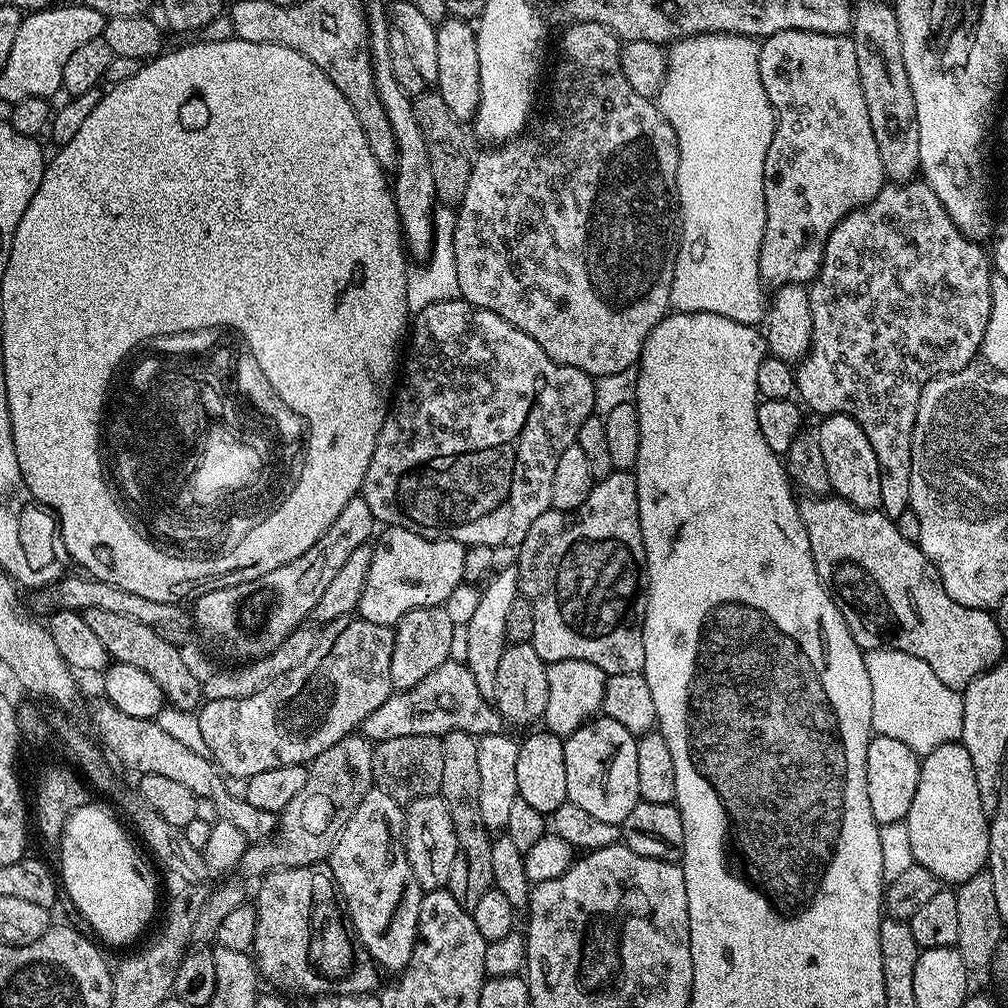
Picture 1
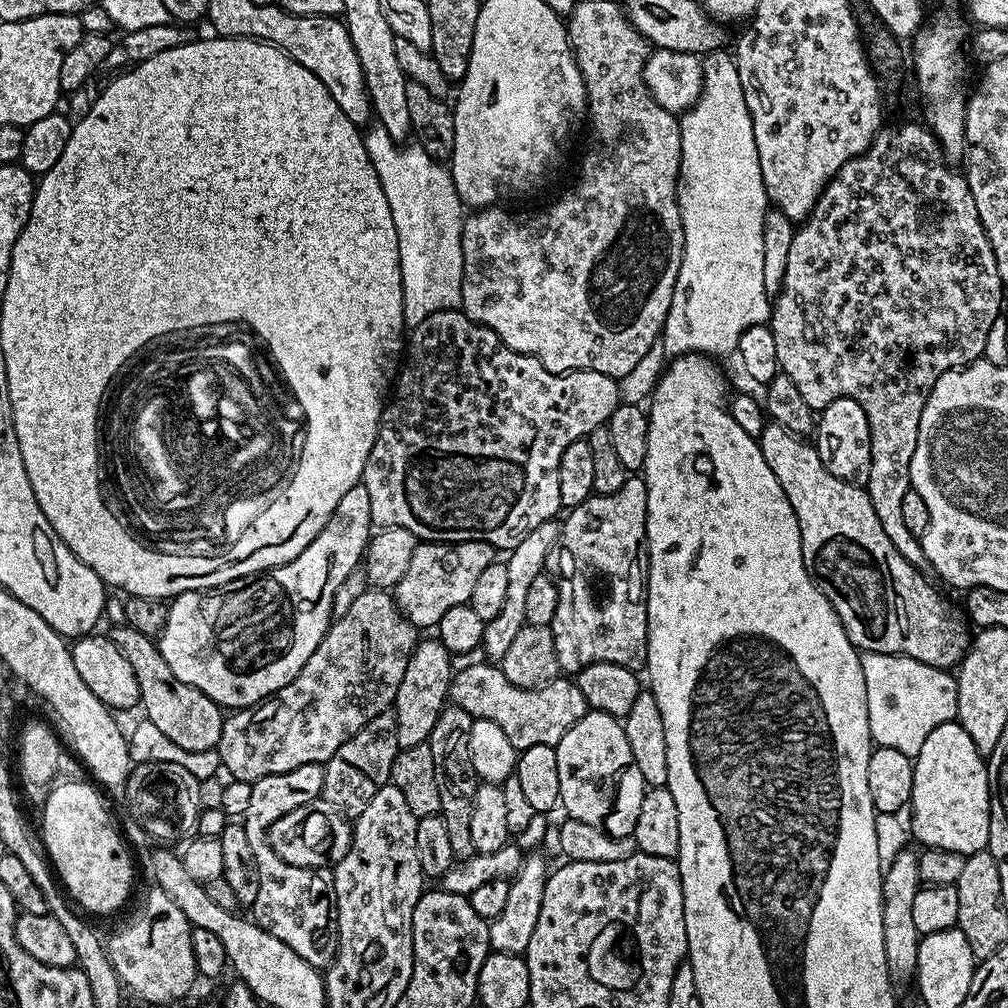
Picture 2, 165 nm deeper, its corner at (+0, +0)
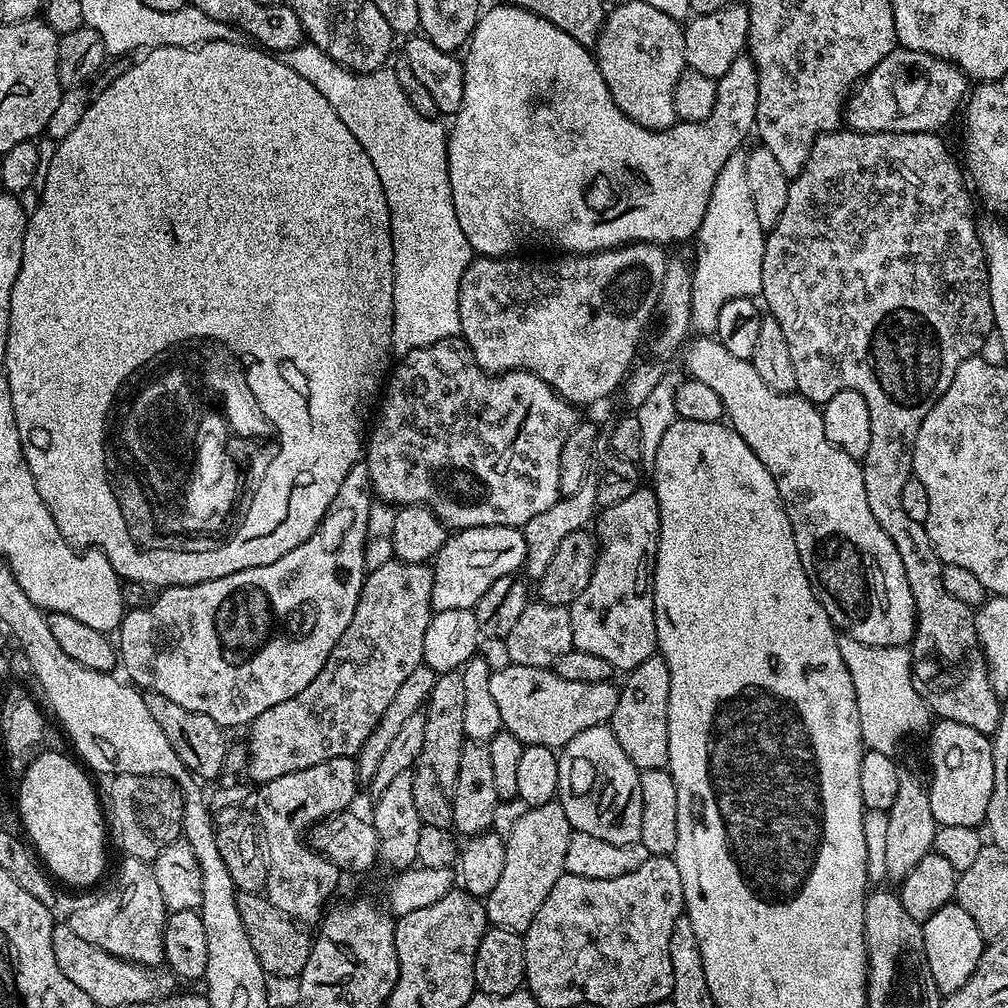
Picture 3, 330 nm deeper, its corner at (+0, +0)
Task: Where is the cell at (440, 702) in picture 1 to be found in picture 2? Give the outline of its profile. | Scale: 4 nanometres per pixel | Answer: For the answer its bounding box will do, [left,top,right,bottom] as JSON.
[448,662,590,750]

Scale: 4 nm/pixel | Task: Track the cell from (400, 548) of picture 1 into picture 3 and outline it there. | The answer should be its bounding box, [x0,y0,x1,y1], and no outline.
[431,526,526,612]

